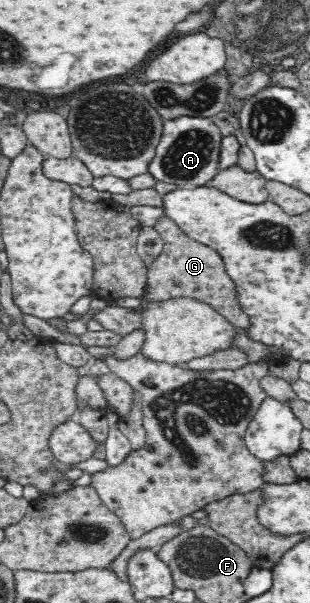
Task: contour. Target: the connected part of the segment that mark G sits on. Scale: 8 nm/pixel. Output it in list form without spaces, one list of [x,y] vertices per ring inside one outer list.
[[[163,213],[153,228],[164,240],[160,257],[147,268],[146,302],[160,304],[177,298],[189,298],[206,304],[222,315],[230,324],[246,329],[250,322],[236,302],[234,282],[225,270],[219,253],[212,247],[187,236],[178,224]]]

